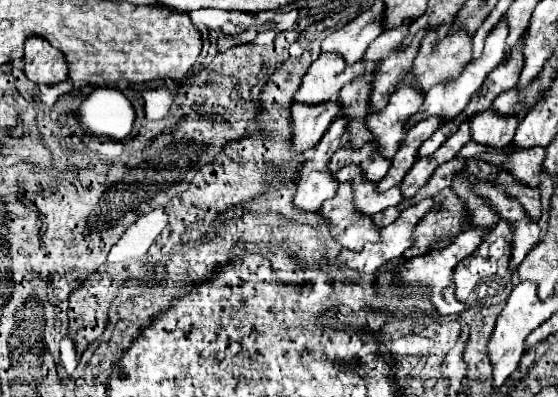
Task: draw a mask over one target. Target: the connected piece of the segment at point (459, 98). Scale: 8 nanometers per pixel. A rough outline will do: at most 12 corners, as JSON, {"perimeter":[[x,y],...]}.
{"perimeter":[[507,16],[495,24],[483,54],[447,84],[425,94],[409,120],[455,118],[505,56]]}

